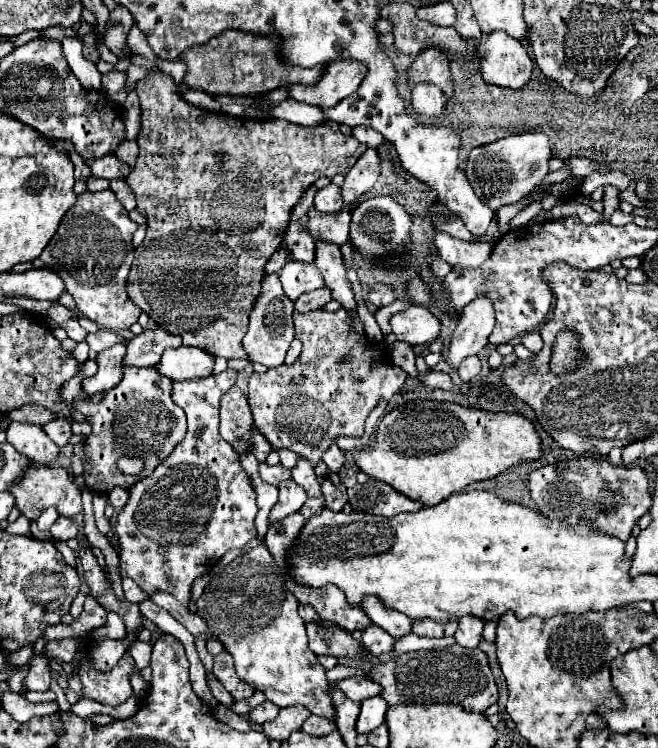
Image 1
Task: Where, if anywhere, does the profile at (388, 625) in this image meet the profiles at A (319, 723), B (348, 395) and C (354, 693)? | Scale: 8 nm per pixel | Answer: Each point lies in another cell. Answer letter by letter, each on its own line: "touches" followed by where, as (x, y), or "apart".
A: apart
B: apart
C: apart

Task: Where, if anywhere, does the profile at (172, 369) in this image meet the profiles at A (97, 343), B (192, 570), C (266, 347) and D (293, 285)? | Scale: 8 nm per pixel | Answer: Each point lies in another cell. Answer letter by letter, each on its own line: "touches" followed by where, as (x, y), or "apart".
A: apart
B: touches (192, 378)
C: apart
D: apart

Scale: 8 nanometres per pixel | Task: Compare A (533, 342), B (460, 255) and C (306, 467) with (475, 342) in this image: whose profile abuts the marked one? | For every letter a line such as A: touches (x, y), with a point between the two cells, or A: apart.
A: apart
B: apart
C: apart

